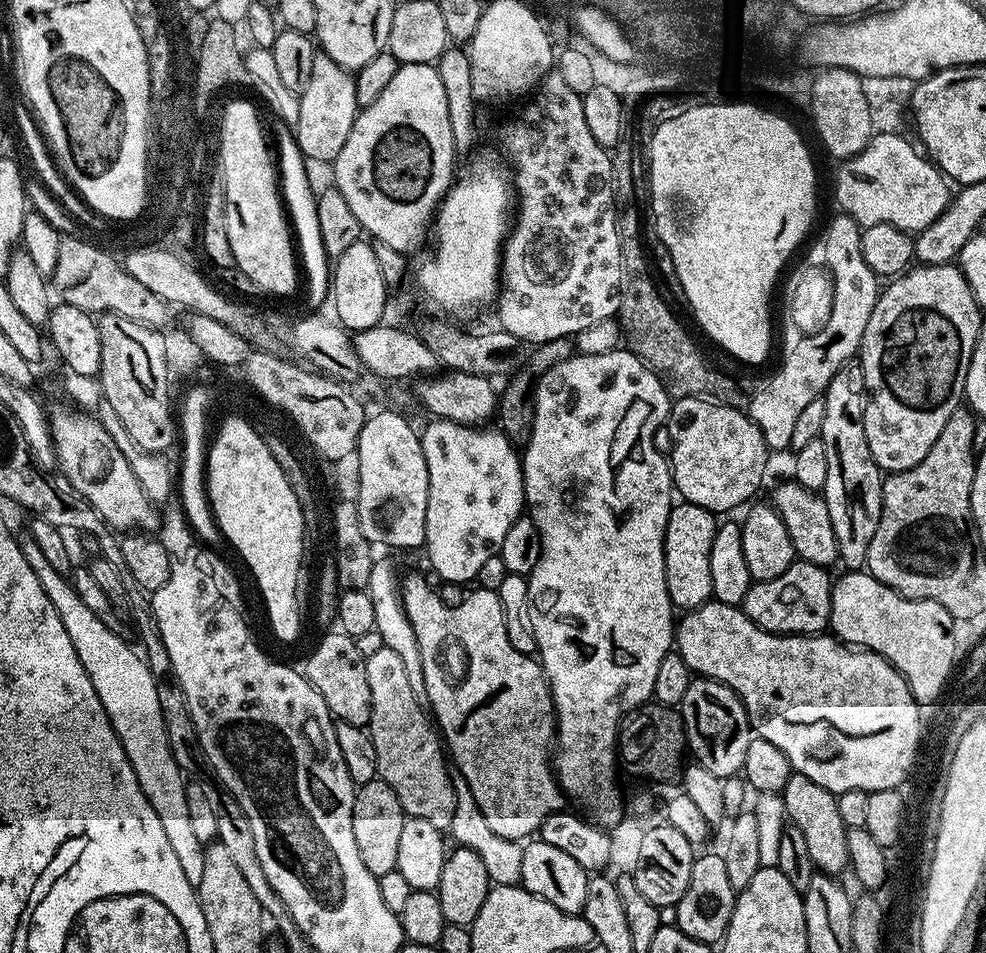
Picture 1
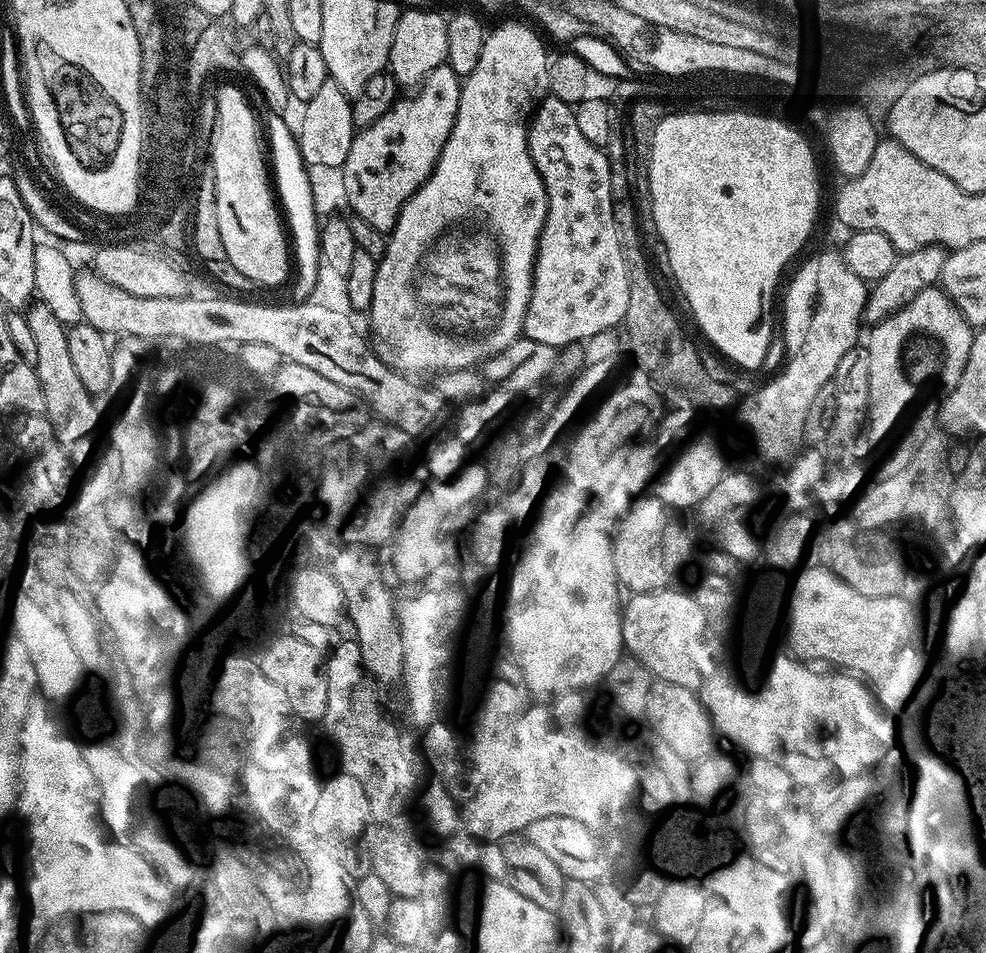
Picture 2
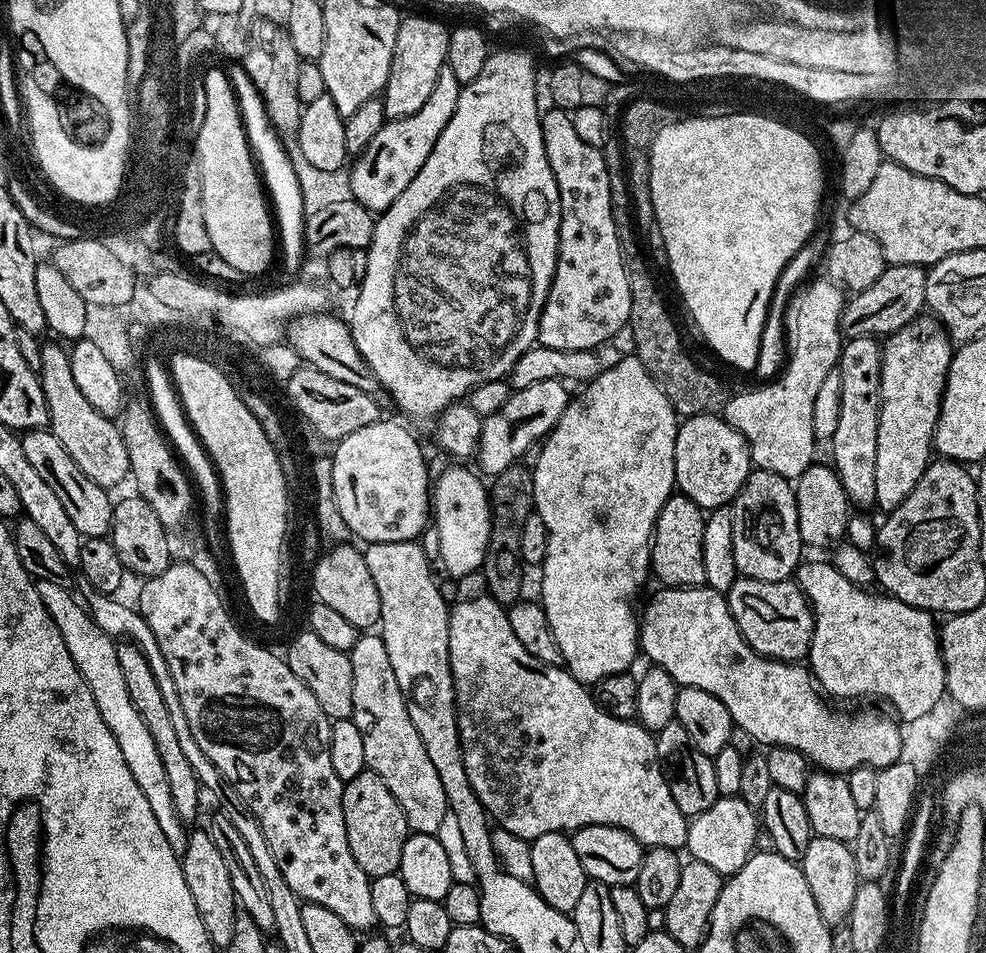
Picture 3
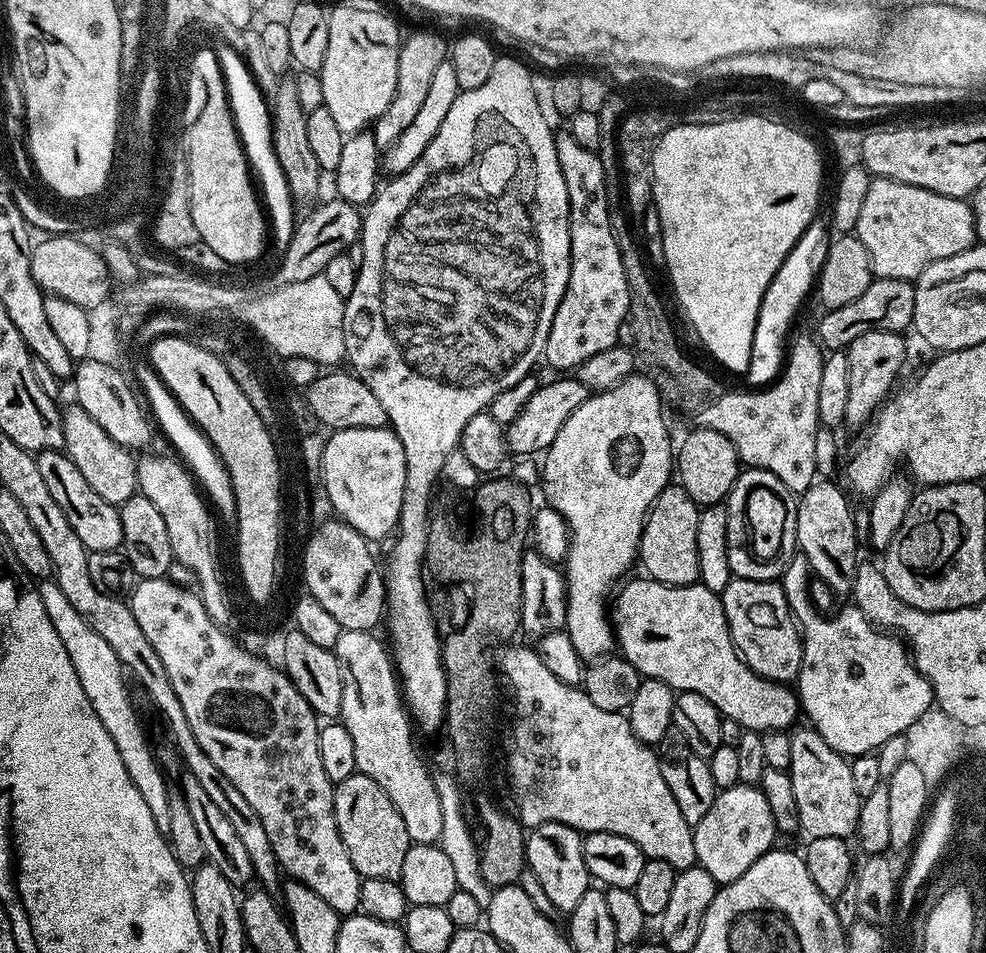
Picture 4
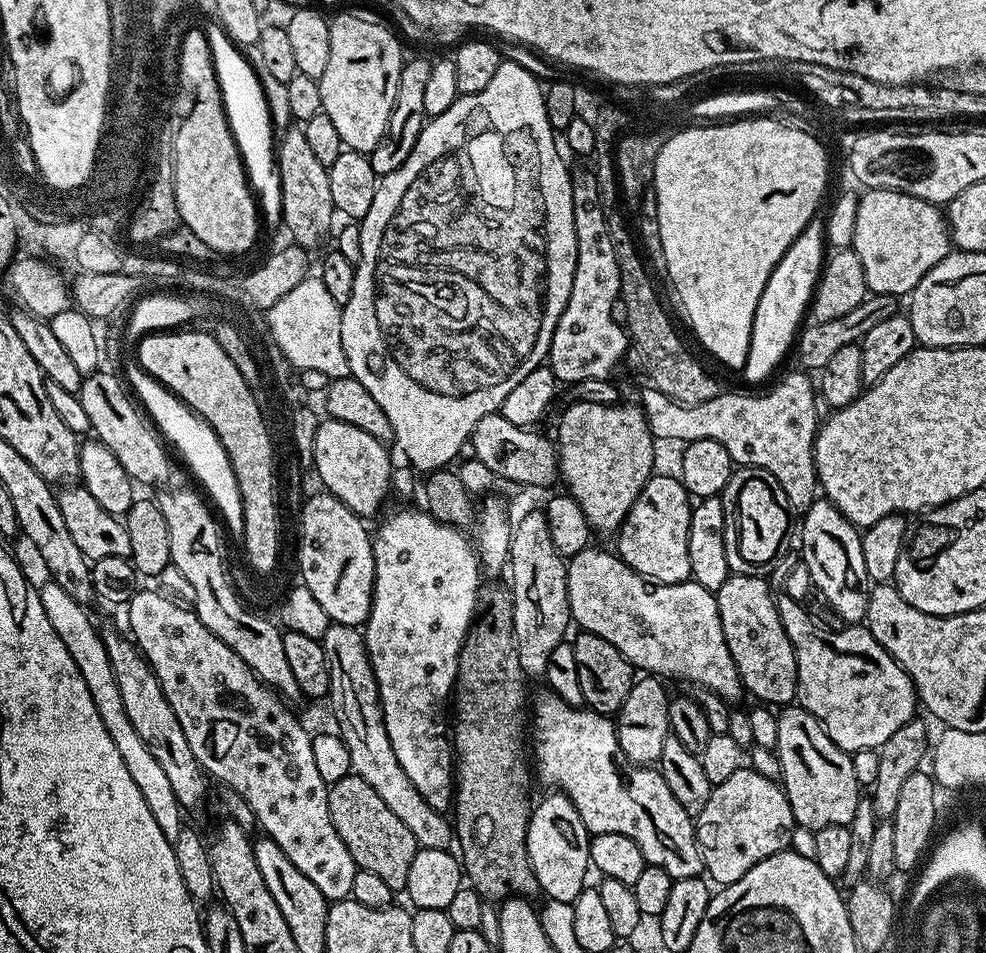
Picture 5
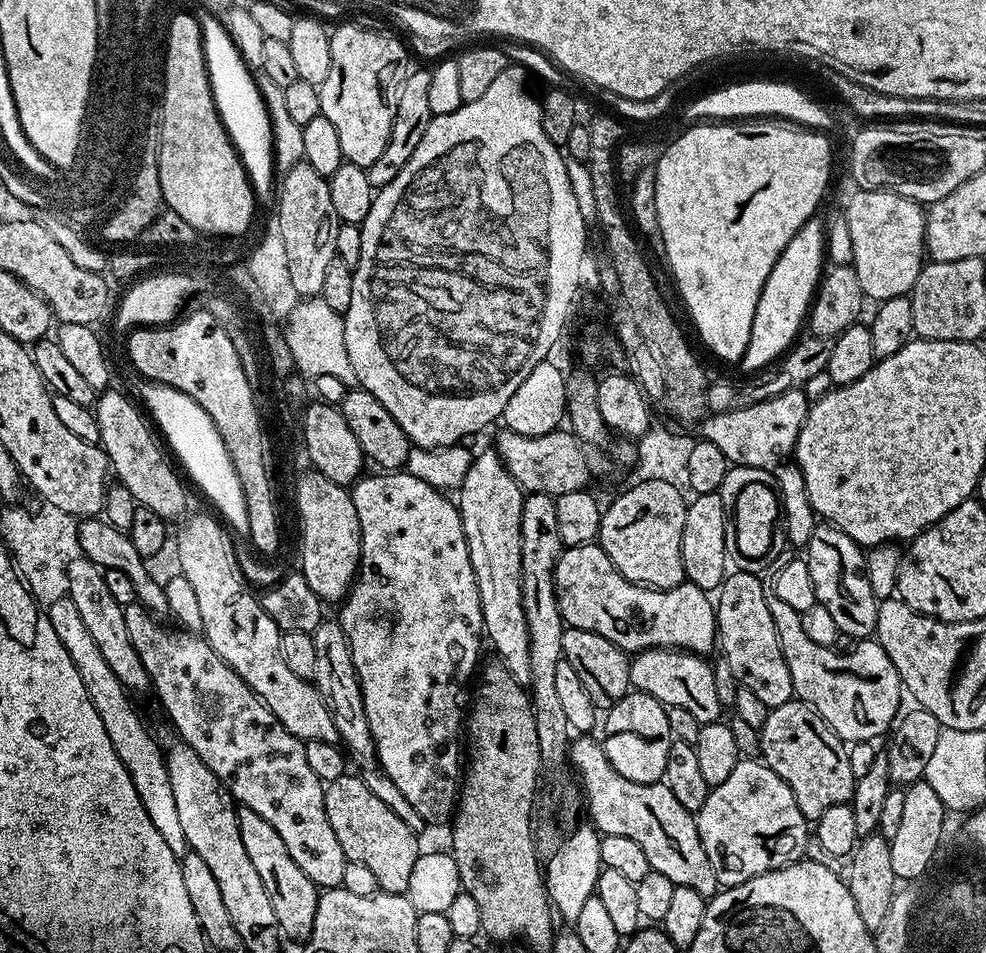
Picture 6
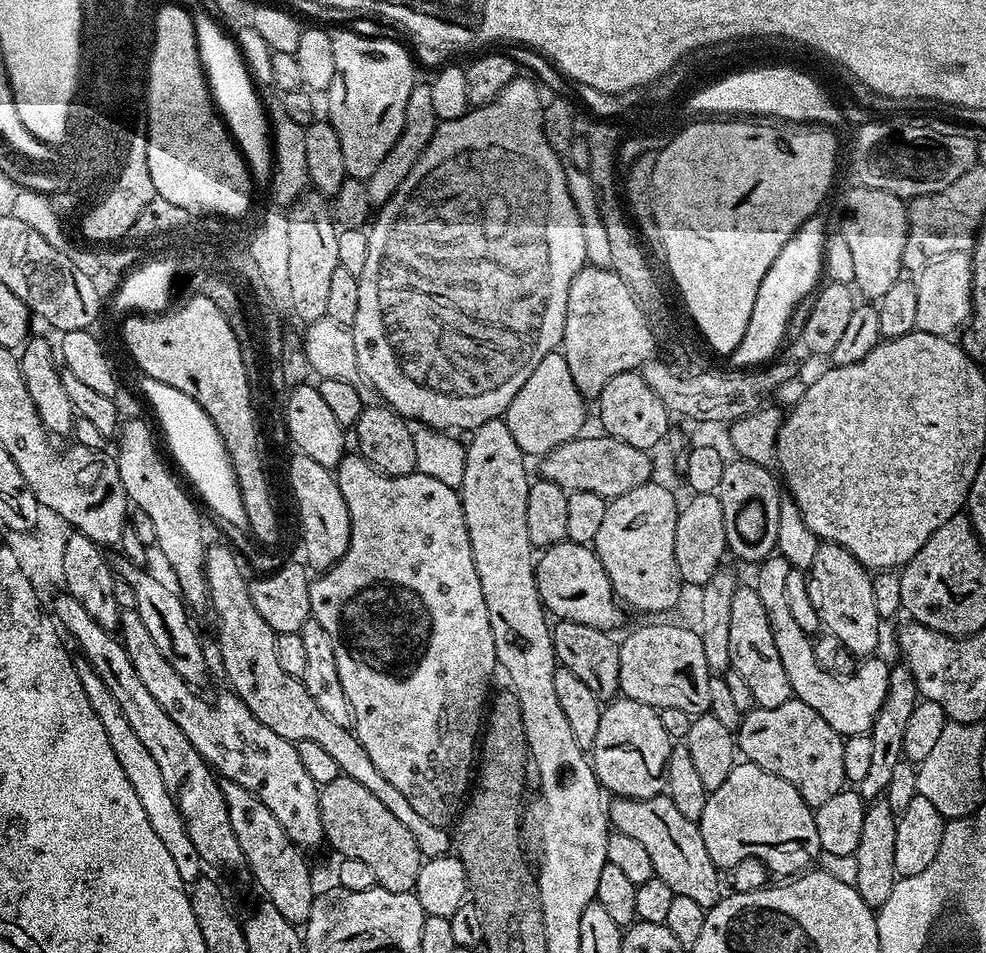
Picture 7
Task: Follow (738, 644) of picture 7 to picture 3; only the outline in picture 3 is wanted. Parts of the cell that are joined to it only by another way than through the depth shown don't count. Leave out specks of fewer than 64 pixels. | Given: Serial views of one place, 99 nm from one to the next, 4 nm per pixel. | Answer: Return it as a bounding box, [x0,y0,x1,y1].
[726,578,816,662]

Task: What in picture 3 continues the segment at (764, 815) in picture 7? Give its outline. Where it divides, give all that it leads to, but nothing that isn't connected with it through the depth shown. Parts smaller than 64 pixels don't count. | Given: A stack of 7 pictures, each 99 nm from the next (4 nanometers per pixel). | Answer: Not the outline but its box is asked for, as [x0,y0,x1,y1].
[687,795,758,877]

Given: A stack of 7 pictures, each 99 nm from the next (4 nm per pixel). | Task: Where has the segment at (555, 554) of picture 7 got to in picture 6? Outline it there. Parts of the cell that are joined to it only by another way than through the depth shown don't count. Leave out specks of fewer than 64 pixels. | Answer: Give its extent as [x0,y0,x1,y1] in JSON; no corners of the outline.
[556,542,714,654]

